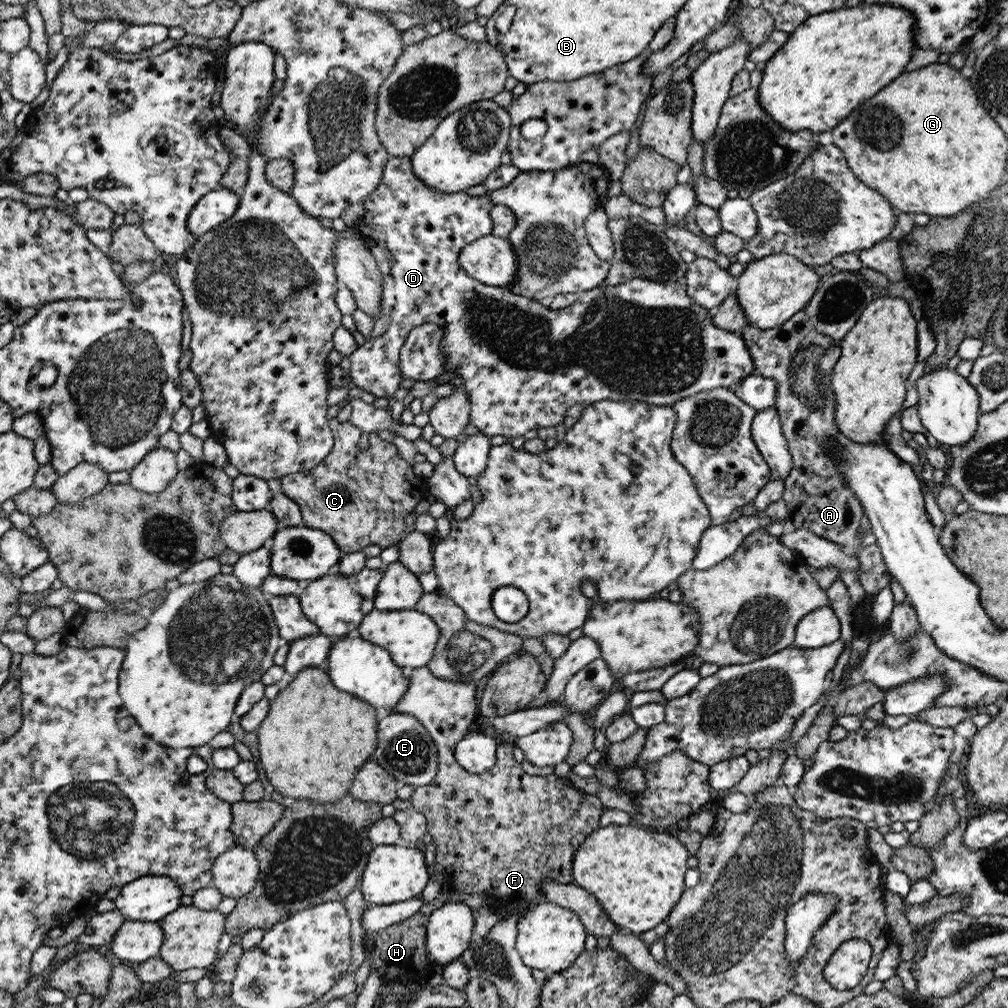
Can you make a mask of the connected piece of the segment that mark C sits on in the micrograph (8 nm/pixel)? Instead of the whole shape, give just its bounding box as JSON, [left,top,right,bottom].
[281,418,430,555]

